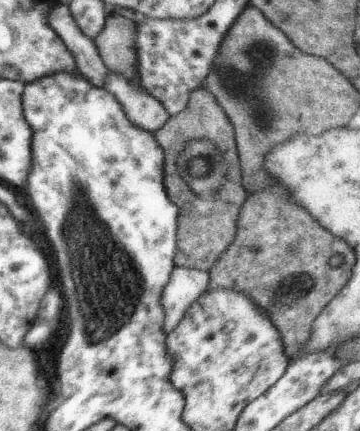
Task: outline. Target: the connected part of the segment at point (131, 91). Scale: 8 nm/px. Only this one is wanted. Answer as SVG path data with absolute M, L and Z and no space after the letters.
M111 72L103 88L111 92L123 104L127 116L130 116L130 120L135 125L153 134L156 134L170 117L156 98L124 77L119 77Z

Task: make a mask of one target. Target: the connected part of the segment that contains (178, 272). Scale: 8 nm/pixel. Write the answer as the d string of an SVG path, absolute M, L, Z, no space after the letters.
M176 266L170 273L164 290L164 333L169 333L180 324L191 305L208 288L208 271Z

